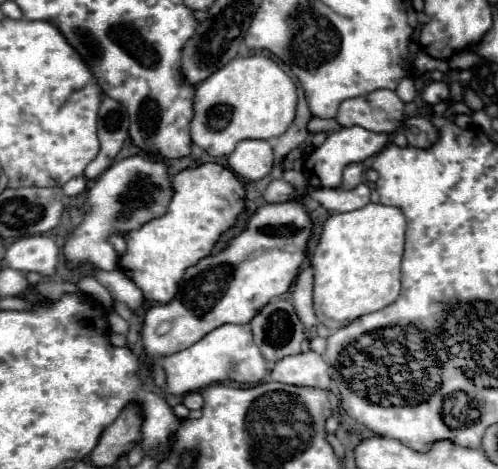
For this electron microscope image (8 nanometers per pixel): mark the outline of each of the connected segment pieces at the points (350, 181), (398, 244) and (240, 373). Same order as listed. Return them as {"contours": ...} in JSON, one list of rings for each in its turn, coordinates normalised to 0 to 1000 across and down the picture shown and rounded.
{"contours":[[[[707,348],[691,360],[691,390],[687,403],[711,403],[715,394],[727,390],[727,373],[731,373],[731,356],[723,348]]],[[[739,433],[703,454],[671,454],[655,467],[639,522],[622,548],[631,574],[631,667],[659,701],[683,701],[703,684],[787,650],[803,625],[803,561],[811,539],[815,467],[799,441]]],[[[442,693],[406,719],[386,740],[329,761],[329,791],[337,804],[337,834],[345,842],[373,842],[402,834],[426,817],[474,812],[474,817],[522,817],[534,800],[534,765],[518,736],[510,736],[506,710],[490,693]]]]}

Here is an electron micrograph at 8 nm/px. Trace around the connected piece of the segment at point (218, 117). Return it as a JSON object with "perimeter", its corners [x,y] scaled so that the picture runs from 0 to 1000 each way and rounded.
{"perimeter":[[[532,113],[470,122],[394,186],[390,254],[382,262],[390,309],[426,335],[454,335],[486,296],[546,296],[566,288],[594,245],[590,173]]]}

